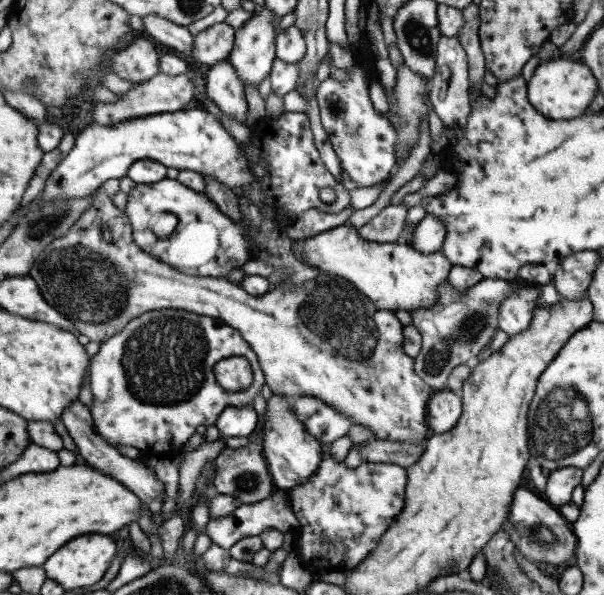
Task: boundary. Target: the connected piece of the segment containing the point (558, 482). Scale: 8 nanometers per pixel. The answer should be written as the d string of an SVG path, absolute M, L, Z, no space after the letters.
M567 466L551 470L546 481L545 489L539 495L552 507L570 502L570 494L574 486L580 482L582 469Z

